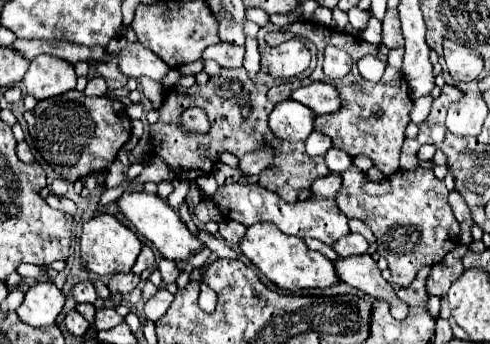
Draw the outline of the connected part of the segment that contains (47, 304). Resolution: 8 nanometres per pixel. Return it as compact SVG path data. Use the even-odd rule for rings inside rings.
M40 283L26 291L24 303L16 309L18 317L34 327L52 325L64 307L64 293L54 283Z

